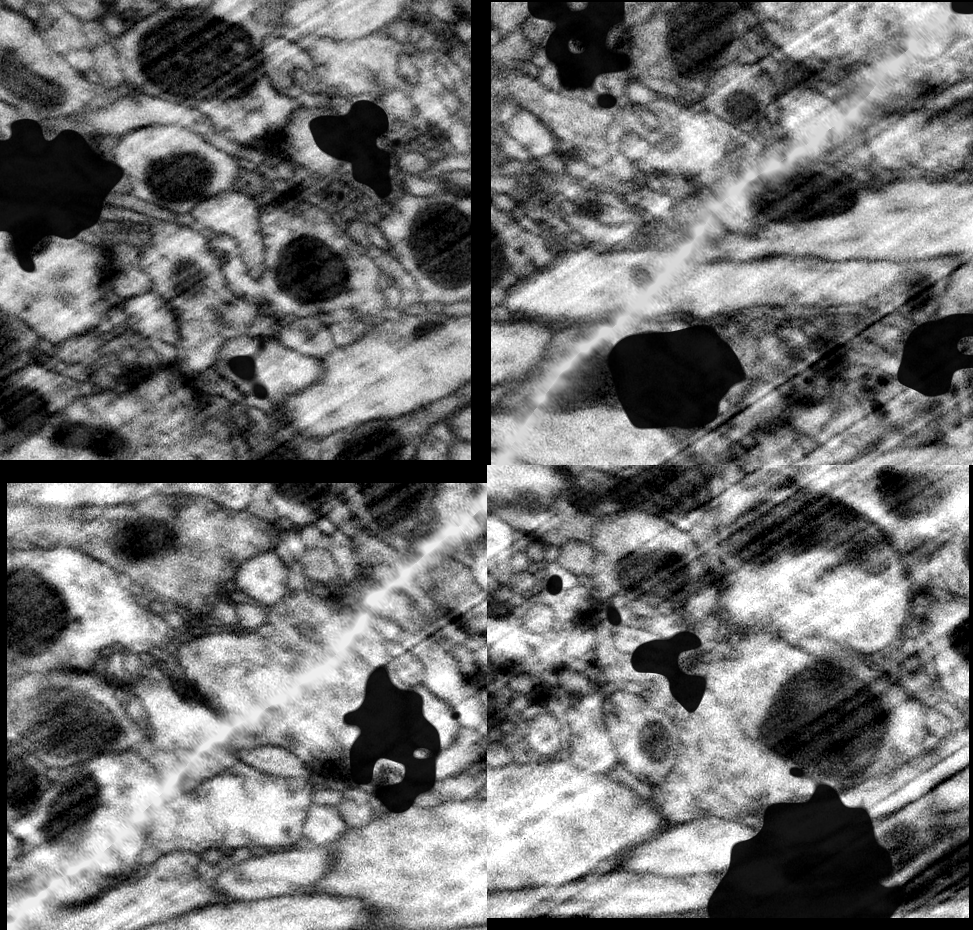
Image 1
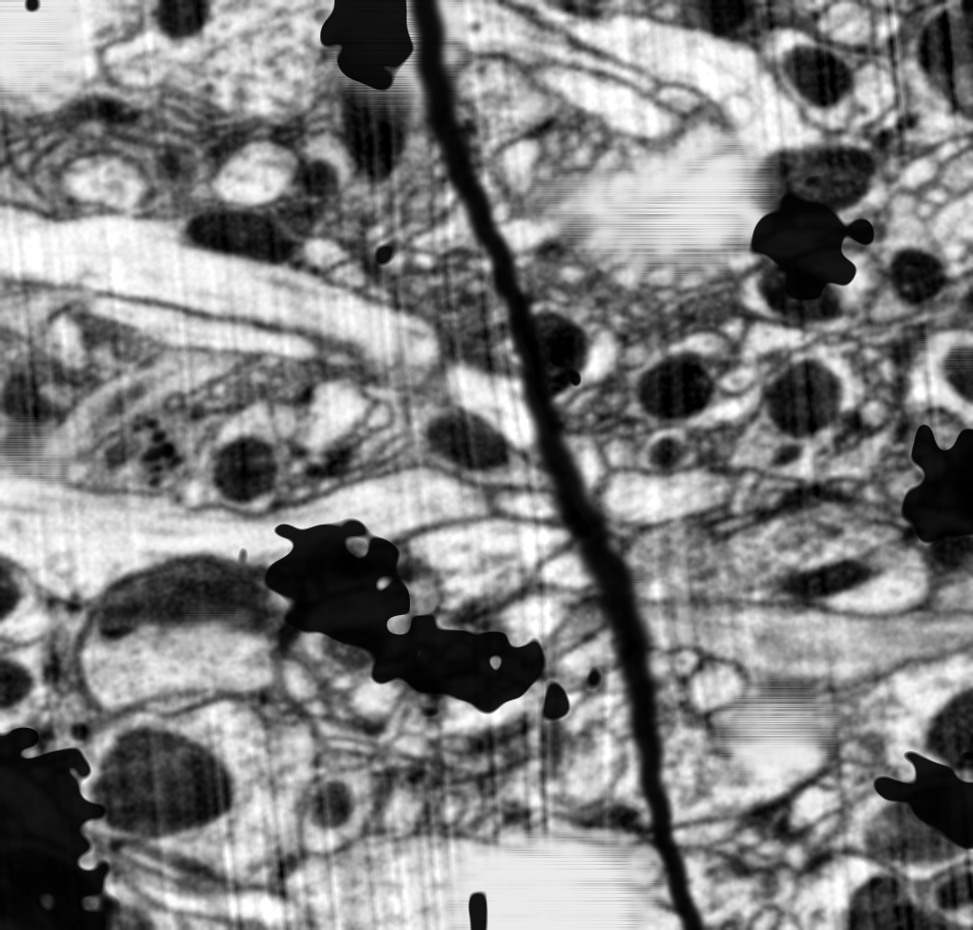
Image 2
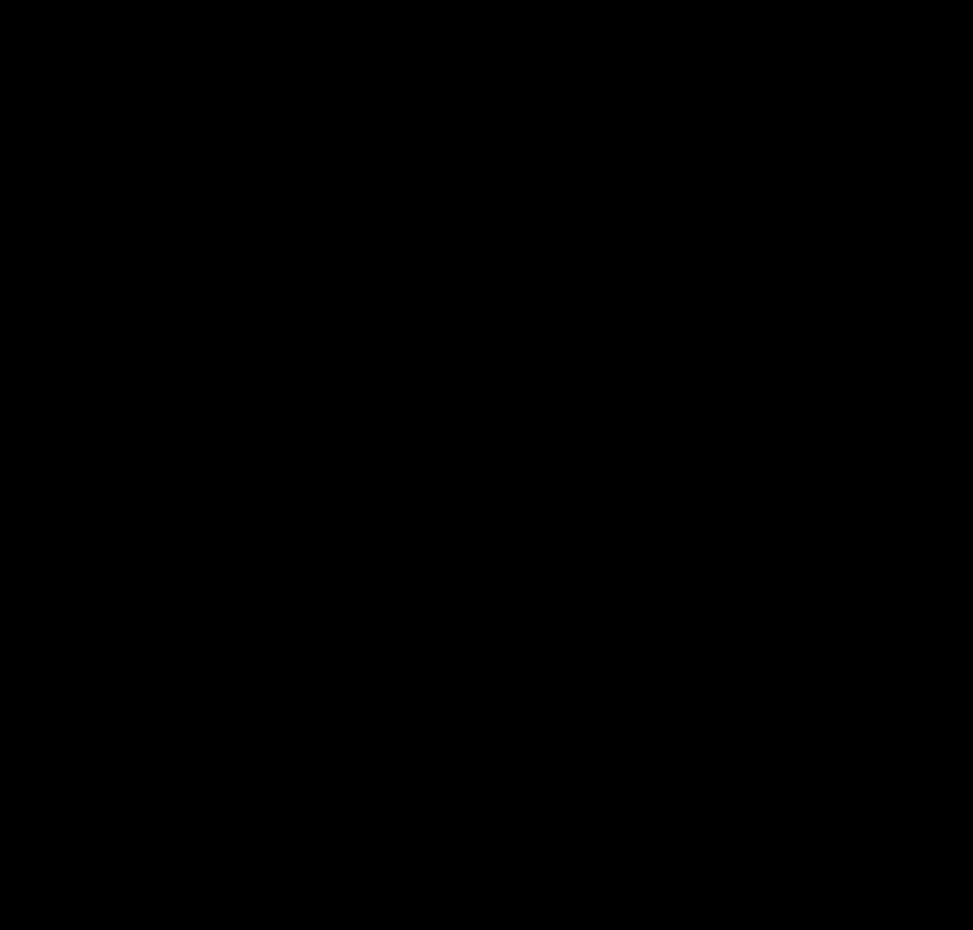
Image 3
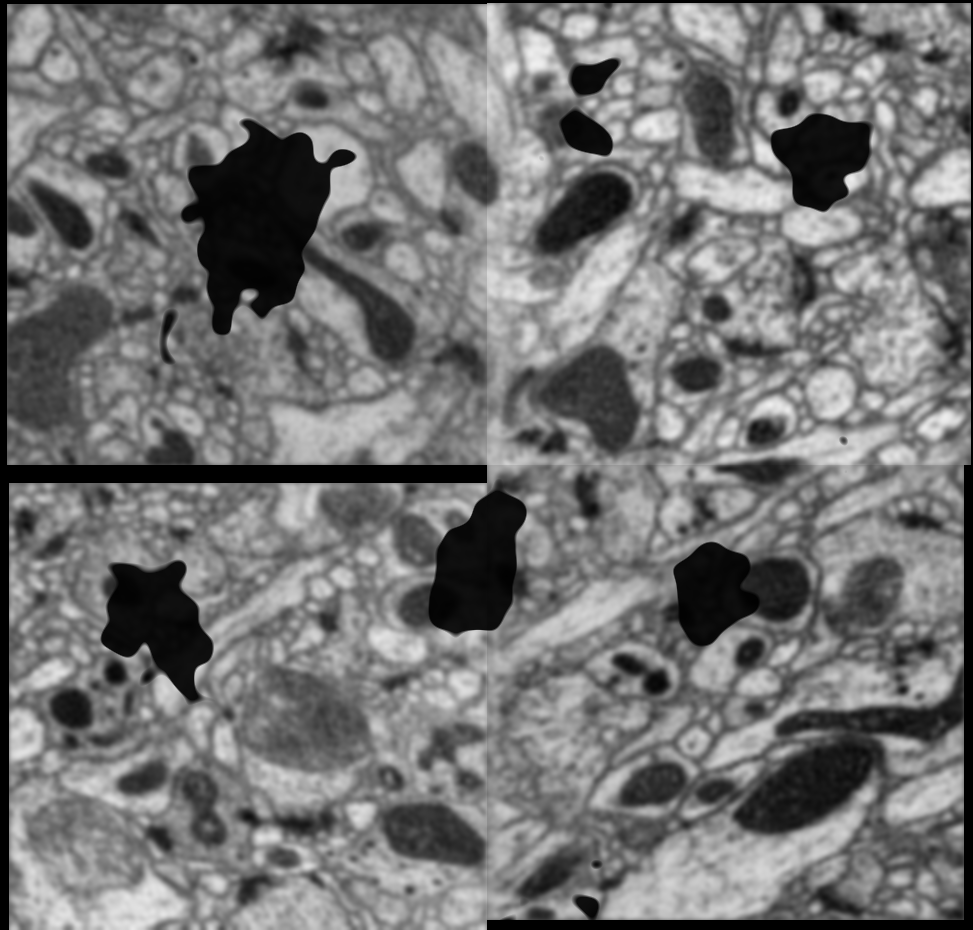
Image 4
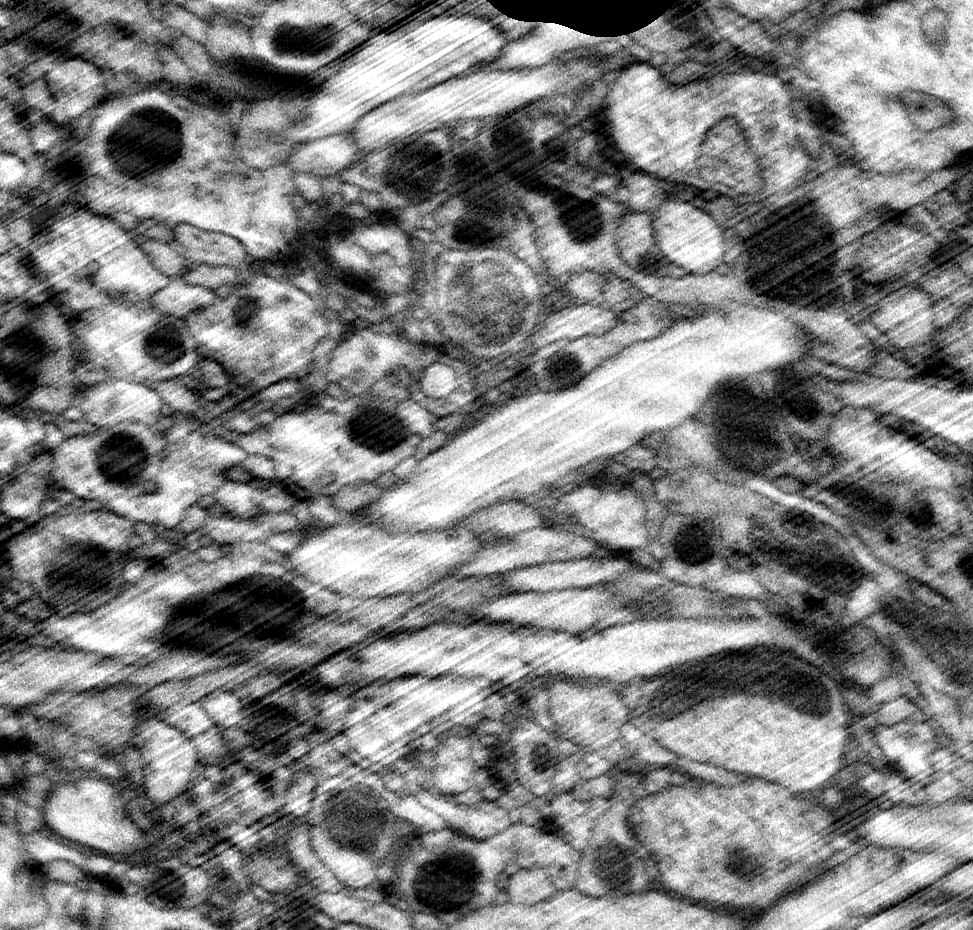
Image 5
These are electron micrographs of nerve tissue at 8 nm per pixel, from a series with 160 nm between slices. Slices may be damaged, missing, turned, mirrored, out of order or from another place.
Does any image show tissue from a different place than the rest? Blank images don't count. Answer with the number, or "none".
4

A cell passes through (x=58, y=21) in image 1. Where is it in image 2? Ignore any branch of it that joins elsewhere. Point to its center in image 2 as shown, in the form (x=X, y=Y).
(x=960, y=173)

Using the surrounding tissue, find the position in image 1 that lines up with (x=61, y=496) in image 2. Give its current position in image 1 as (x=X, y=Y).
(x=940, y=458)

